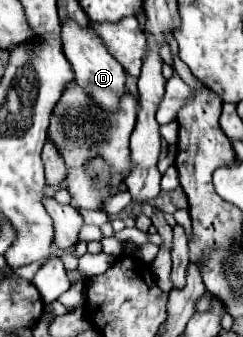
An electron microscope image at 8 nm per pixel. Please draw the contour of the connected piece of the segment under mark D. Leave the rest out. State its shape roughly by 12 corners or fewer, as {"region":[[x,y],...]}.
{"region":[[62,23],[78,85],[108,113],[126,93],[124,67],[92,27]]}

